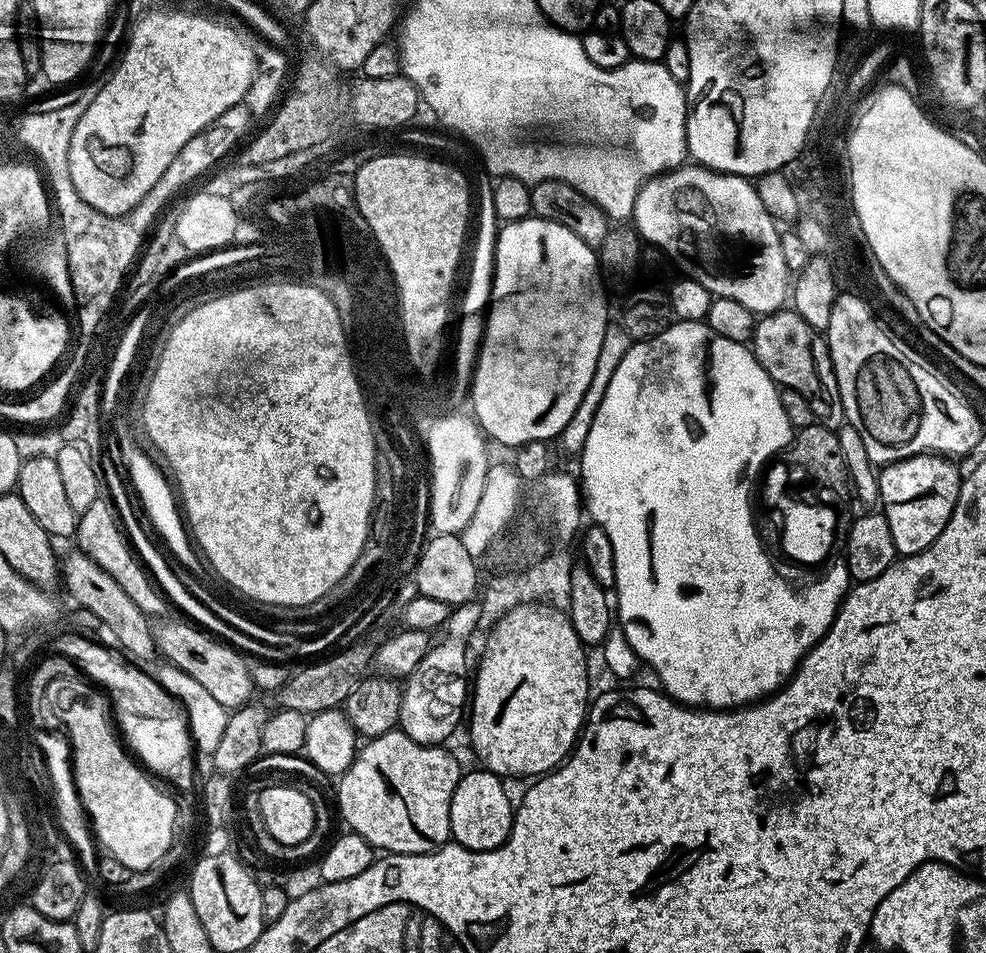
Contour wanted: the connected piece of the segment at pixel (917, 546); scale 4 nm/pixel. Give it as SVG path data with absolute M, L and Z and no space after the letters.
M923 452L893 464L885 464L879 469L879 503L882 505L886 522L890 522L890 538L894 538L894 546L901 557L913 556L926 550L936 541L938 534L942 534L942 530L958 502L962 479L962 472L959 472L952 464L955 463L949 457Z

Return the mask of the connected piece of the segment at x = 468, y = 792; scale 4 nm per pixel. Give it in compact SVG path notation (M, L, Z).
M487 770L479 771L465 771L454 790L454 798L450 798L451 839L471 852L489 852L501 848L512 833L514 800L508 797L501 777Z

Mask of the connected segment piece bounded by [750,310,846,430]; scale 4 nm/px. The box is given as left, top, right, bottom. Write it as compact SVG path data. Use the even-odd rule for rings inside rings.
M794 310L761 315L756 321L750 347L762 370L770 374L777 386L798 390L798 394L802 394L802 398L810 402L810 410L814 410L817 421L823 427L839 430L846 424L842 394L838 390L838 378L834 374L825 337L817 328L810 326L806 318L802 318Z

